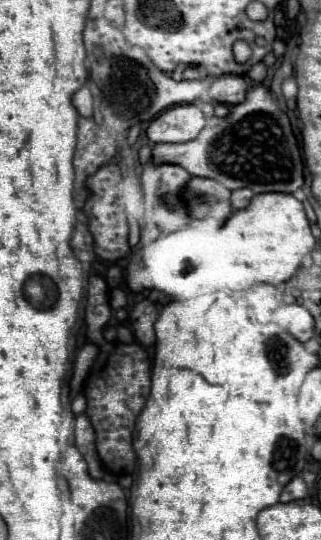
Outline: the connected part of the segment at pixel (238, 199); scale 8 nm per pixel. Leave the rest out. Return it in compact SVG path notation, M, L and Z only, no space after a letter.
M238 188L232 192L232 198L230 198L230 204L234 210L240 210L240 208L246 208L252 200L254 192L250 192L250 188Z

